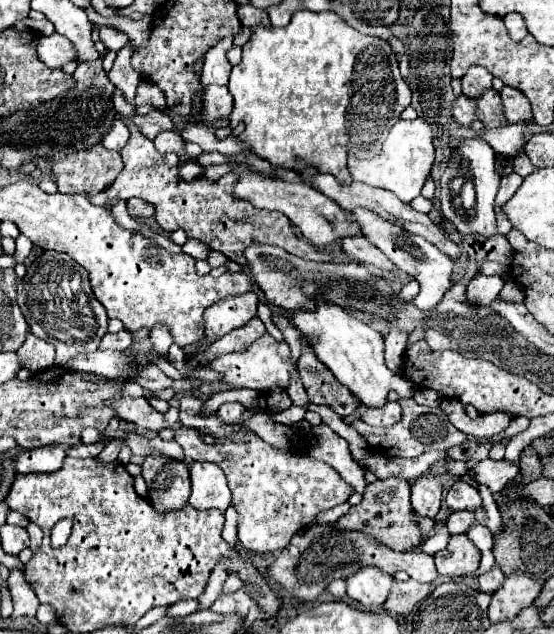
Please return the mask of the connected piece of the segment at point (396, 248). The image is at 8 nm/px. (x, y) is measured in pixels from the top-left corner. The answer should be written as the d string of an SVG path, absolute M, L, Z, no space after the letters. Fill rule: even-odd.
M356 207L348 215L354 219L354 223L358 223L362 235L370 243L374 243L374 247L378 247L400 271L410 273L420 283L420 297L412 301L414 307L424 311L424 315L426 311L432 311L442 299L442 295L446 293L446 289L452 285L452 269L454 269L452 259L448 255L442 255L442 251L436 251L436 247L430 241L410 231L402 231L402 227L398 227L396 223L390 223L388 219L382 219L380 215L374 215L374 211L370 209Z

